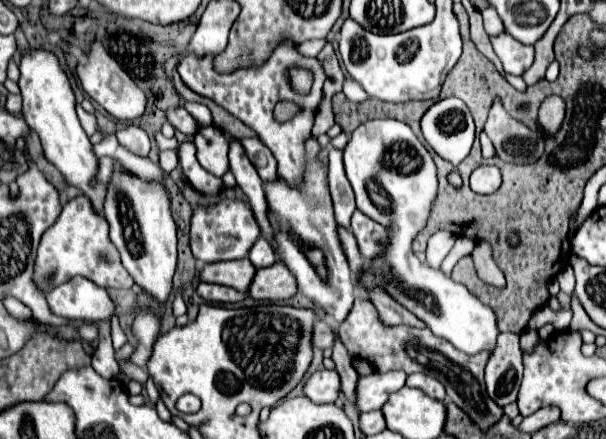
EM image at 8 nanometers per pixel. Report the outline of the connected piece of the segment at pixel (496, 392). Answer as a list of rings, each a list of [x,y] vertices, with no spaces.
[[[499,334],[499,344],[485,368],[487,394],[499,406],[517,400],[523,378],[523,352],[517,334]]]

